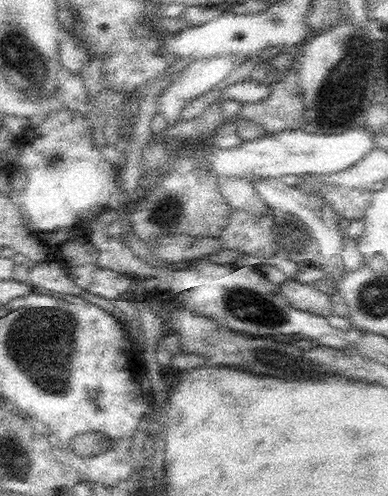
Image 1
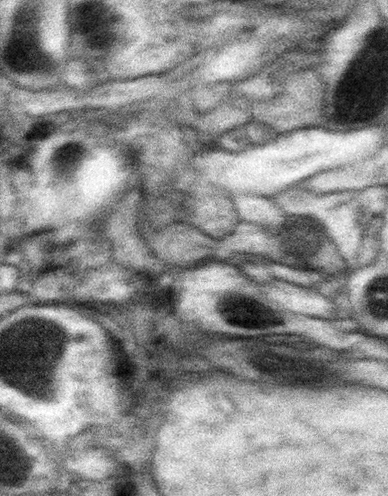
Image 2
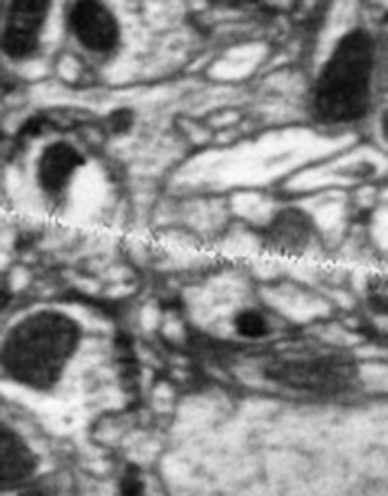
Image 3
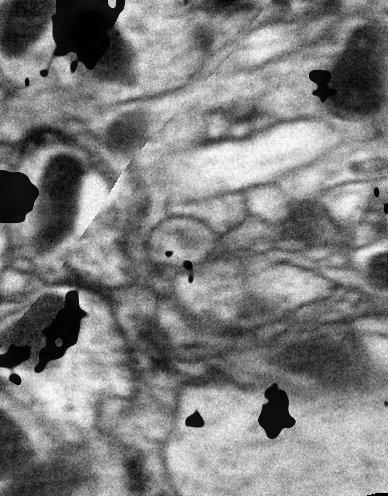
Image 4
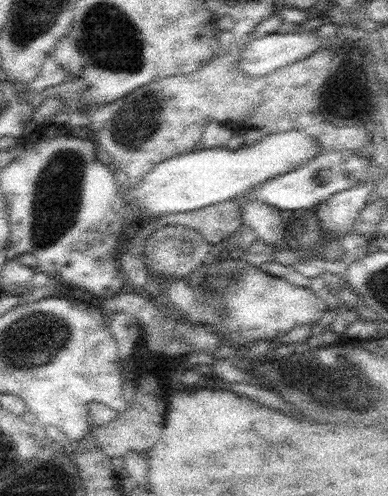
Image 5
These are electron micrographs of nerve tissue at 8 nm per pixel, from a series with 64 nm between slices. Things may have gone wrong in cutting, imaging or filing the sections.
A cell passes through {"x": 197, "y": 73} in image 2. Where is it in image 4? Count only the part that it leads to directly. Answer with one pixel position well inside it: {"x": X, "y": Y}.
{"x": 272, "y": 41}

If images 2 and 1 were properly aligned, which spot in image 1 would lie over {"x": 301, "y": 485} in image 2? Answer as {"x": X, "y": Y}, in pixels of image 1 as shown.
{"x": 302, "y": 481}

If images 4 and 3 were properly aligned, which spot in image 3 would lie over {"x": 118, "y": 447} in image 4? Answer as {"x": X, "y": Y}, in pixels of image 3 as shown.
{"x": 112, "y": 461}

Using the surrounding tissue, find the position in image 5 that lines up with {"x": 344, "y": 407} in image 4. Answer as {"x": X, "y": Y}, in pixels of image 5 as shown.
{"x": 335, "y": 423}

